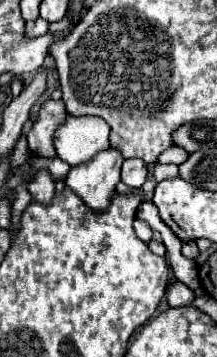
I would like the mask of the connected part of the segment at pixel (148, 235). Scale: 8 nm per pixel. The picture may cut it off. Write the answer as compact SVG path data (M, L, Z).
M134 220L134 228L136 228L136 236L142 240L142 242L150 242L152 240L152 228L146 226L144 220Z

